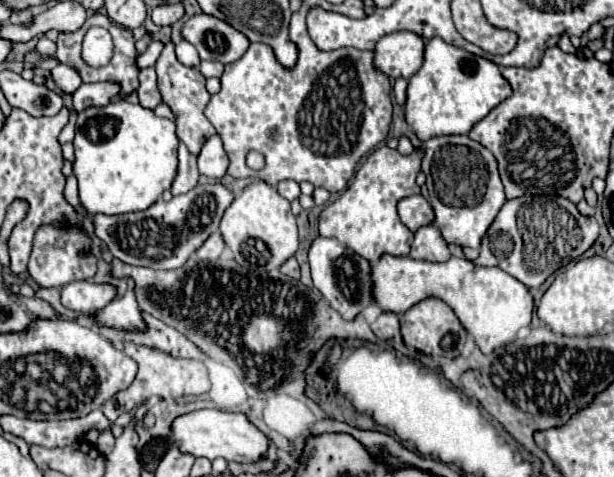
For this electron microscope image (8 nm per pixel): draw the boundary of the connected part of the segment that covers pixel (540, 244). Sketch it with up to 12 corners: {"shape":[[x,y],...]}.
{"shape":[[560,197],[504,203],[484,267],[540,287],[598,237]]}

